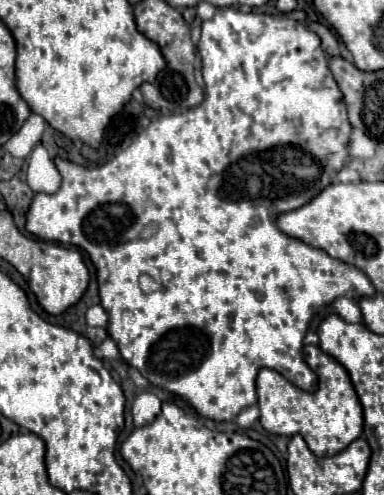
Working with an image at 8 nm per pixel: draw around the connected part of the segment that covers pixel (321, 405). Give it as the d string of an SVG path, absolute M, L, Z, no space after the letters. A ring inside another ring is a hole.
M305 344L303 354L312 370L317 371L319 368L319 390L305 392L305 390L297 388L295 384L289 384L289 380L283 378L279 372L261 368L257 374L257 396L259 396L259 410L261 410L259 420L261 420L261 426L271 434L281 434L281 436L301 434L305 438L309 450L315 456L333 456L333 454L341 452L343 448L347 448L355 438L359 438L359 434L363 430L363 410L361 410L359 398L351 386L347 370L343 370L343 366L339 362L335 362L335 358L331 358L319 346L313 344Z

